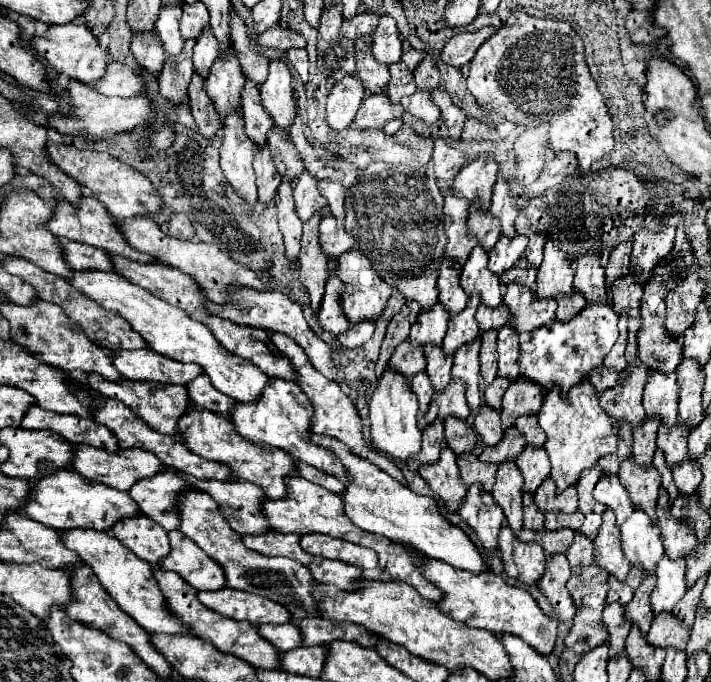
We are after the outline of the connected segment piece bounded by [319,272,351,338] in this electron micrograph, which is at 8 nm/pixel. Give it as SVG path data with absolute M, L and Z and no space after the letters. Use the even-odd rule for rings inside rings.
M331 272L327 278L327 290L325 290L325 298L321 302L321 312L319 312L319 326L323 330L327 330L329 334L333 334L335 338L339 334L343 334L343 330L349 330L349 320L345 318L341 304L339 304L339 296L343 292L343 284L341 280Z

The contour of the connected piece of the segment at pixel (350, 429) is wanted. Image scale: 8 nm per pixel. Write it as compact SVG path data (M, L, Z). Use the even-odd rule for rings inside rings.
M267 330L267 338L269 338L269 342L273 342L273 346L277 346L277 350L281 350L281 354L285 354L285 356L291 360L291 366L295 368L295 374L297 374L297 384L301 386L301 390L307 394L307 398L309 398L311 404L313 404L311 430L317 432L317 434L327 434L327 436L337 438L337 440L343 442L353 454L357 454L357 456L363 458L363 460L373 462L373 464L379 466L383 472L387 472L389 476L393 476L393 478L397 478L399 482L405 484L405 478L403 478L401 470L399 470L385 454L381 454L381 452L369 448L369 446L363 442L363 432L361 432L363 424L361 424L361 418L359 418L359 414L357 414L353 402L349 400L349 396L345 396L345 394L341 392L341 388L339 388L335 382L327 380L323 374L319 374L319 372L313 368L313 364L309 362L307 354L301 350L301 346L299 346L297 342L293 342L293 338L287 338L285 334L273 334L273 332L269 332L269 330Z

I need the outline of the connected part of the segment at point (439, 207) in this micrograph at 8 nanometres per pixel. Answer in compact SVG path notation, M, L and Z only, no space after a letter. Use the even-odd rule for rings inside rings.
M375 162L359 172L357 182L347 188L345 194L345 230L355 236L357 248L369 258L373 270L389 286L395 286L407 302L417 302L423 310L437 304L437 270L445 258L447 236L441 226L443 218L443 196L437 188L435 178L425 168L411 168L405 164L383 164Z

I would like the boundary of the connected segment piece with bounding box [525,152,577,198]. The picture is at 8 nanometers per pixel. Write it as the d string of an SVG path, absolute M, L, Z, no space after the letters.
M557 152L551 160L547 160L547 164L545 164L541 176L537 178L537 182L527 186L525 194L529 198L545 194L545 190L549 190L551 186L563 182L563 178L573 174L575 168L577 168L577 158L571 152Z

